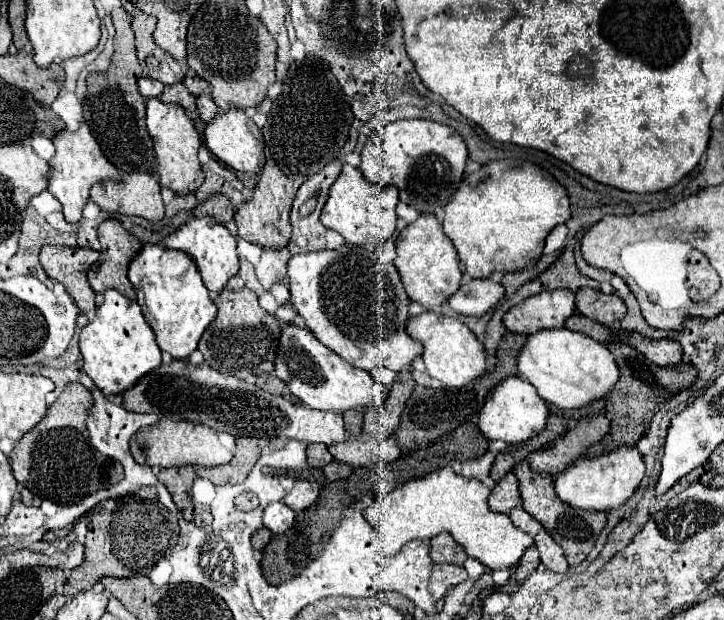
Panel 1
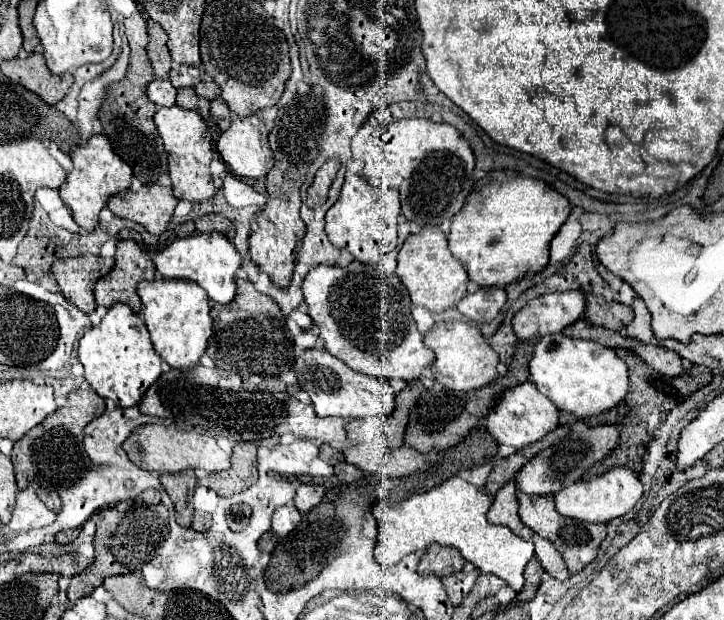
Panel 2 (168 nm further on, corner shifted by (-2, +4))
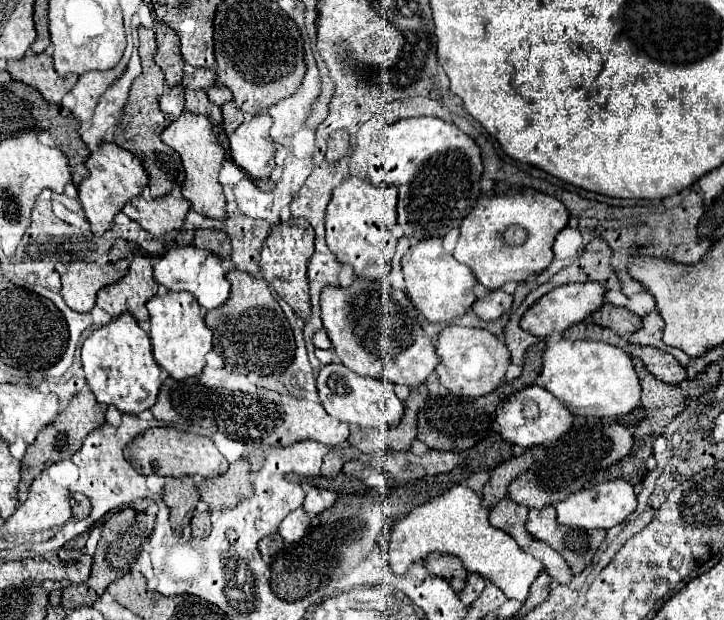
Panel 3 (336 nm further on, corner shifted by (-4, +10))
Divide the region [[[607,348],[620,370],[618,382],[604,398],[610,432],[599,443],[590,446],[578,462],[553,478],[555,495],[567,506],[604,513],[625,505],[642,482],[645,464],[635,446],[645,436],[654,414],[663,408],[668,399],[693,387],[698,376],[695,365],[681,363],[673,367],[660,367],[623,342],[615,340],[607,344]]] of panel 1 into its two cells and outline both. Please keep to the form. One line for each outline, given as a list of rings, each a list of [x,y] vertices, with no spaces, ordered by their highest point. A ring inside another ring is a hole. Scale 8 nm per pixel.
[[[615,340],[607,344],[607,348],[614,356],[620,370],[618,382],[604,398],[605,417],[610,420],[611,428],[599,443],[589,447],[585,453],[587,458],[608,454],[610,451],[618,450],[619,447],[636,446],[640,438],[645,436],[654,414],[663,408],[668,399],[693,387],[698,376],[695,365],[681,363],[673,367],[660,367],[651,363],[640,351],[635,351],[623,342]]]
[[[619,447],[595,458],[583,456],[563,473],[553,478],[555,495],[567,506],[583,511],[618,510],[632,498],[645,476],[643,457],[634,447]]]

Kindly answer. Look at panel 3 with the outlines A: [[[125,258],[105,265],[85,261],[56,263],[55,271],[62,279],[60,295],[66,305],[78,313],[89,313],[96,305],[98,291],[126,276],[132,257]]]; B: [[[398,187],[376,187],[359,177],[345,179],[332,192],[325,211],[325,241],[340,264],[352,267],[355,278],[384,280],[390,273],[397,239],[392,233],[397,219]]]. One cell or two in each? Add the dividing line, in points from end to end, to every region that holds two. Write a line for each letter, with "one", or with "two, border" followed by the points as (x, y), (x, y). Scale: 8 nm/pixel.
A: one
B: one

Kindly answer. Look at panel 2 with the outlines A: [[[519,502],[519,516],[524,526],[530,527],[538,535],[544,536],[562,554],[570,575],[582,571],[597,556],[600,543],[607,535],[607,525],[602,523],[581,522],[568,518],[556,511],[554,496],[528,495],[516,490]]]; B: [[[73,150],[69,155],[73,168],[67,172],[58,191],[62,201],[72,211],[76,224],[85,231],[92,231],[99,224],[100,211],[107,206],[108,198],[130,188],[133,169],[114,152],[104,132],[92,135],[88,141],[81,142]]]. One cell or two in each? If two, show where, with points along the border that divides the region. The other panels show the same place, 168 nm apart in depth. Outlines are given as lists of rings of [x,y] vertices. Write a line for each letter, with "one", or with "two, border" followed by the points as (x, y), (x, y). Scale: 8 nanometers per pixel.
A: one
B: one

